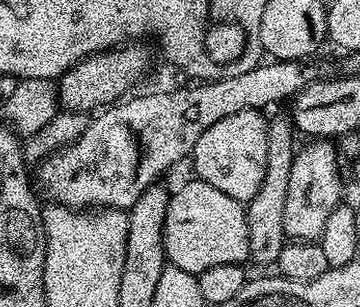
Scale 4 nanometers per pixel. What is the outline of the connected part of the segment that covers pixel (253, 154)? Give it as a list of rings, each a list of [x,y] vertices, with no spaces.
[[[245,109],[236,114],[226,115],[209,127],[200,138],[193,152],[193,173],[198,180],[225,191],[240,203],[246,203],[257,195],[263,186],[267,170],[267,134],[269,125],[263,122],[264,115],[258,109]]]

